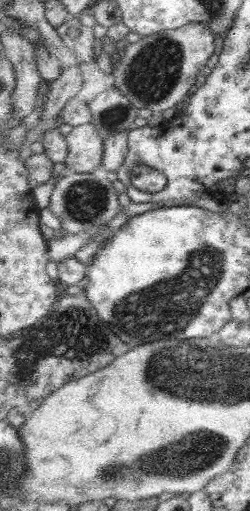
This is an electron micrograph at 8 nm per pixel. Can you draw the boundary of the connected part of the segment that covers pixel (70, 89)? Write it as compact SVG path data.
M81 64L75 67L65 68L61 77L51 84L50 91L46 95L46 102L42 111L42 121L34 128L27 130L27 146L33 142L44 142L44 136L49 129L58 127L61 123L60 115L69 100L77 97L83 86L83 71Z

